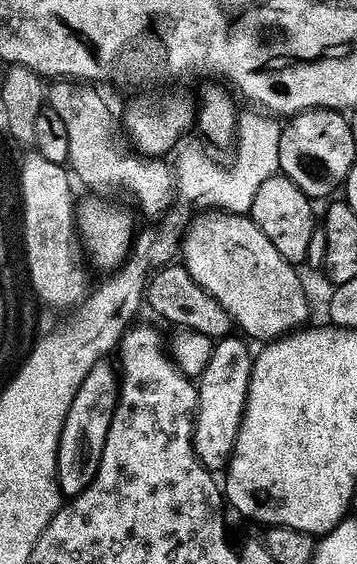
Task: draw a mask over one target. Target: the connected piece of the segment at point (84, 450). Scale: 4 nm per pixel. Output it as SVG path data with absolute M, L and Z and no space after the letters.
M102 360L90 367L86 379L82 379L82 387L78 387L70 403L70 411L66 411L66 419L56 448L56 482L61 494L68 499L86 491L98 471L102 447L106 447L106 431L110 431L110 419L116 410L118 392L117 370L113 366L111 369L108 364L107 360Z

